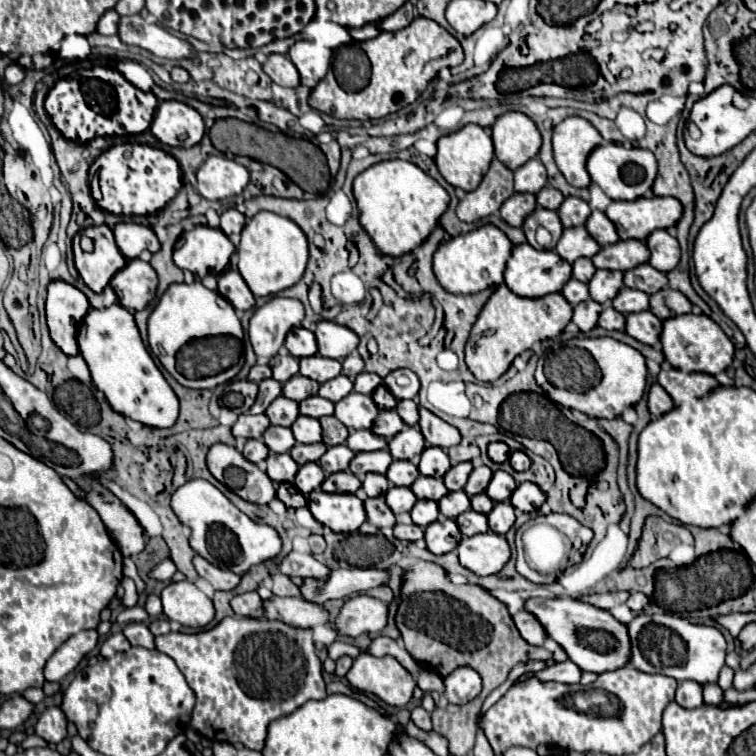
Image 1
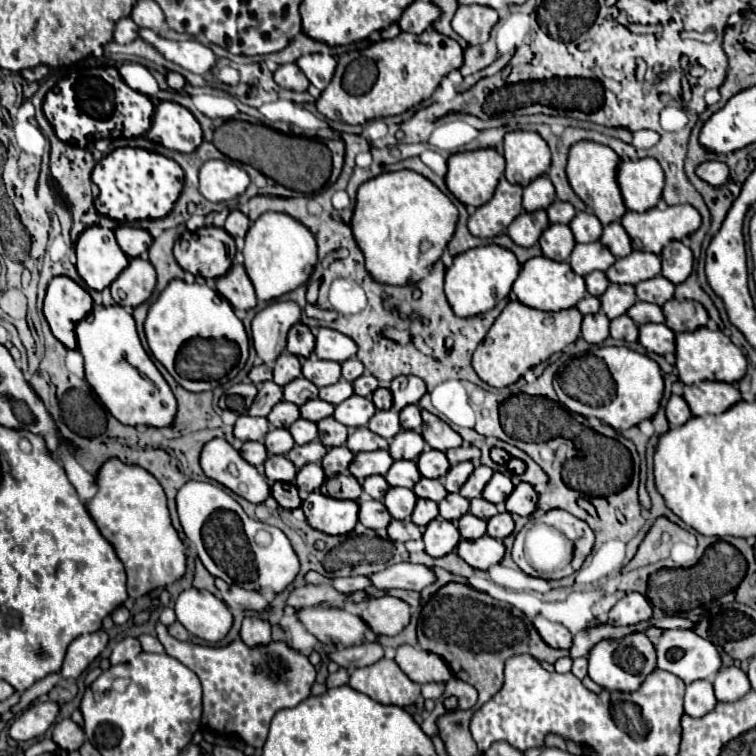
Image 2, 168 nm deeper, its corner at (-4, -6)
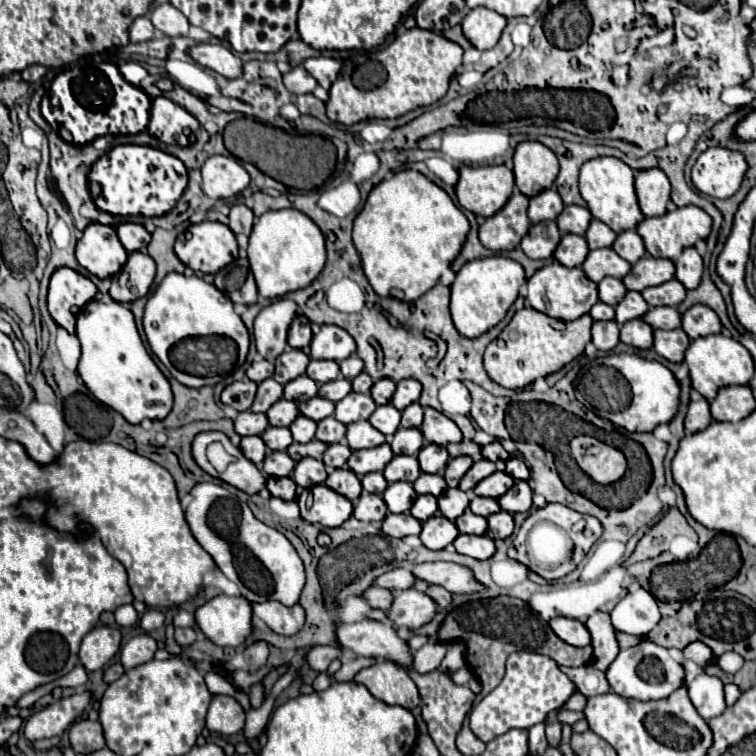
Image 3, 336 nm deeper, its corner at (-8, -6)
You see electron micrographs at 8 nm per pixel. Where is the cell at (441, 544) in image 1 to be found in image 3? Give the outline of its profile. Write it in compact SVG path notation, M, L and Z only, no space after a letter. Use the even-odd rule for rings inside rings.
M433 515L427 523L423 523L423 531L419 537L427 549L439 551L451 545L457 539L457 535L459 529L455 527L455 523L451 523L443 515Z

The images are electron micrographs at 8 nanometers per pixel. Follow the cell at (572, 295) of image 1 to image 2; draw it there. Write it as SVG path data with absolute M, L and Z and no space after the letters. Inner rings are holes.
M587 295L587 299L579 301L577 309L579 309L583 315L589 315L589 313L597 313L597 311L601 311L601 301L599 301L597 297L593 297L593 295Z

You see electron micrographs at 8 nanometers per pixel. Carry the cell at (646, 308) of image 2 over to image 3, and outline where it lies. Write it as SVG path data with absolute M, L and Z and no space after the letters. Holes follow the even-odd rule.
M651 307L643 317L645 323L649 323L653 329L677 329L681 327L681 315L679 311L671 307Z

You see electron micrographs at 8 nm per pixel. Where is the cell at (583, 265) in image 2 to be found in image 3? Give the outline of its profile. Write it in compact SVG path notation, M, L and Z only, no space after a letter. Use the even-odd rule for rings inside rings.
M603 247L603 249L589 251L589 255L583 261L581 269L585 271L585 275L591 281L599 283L607 275L617 277L617 279L623 279L629 273L631 263L627 263L623 257L619 257L611 247Z

